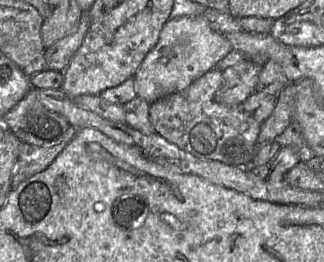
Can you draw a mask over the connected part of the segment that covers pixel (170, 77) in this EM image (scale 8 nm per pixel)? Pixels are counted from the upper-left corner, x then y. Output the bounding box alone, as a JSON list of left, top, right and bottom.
[134,16,233,102]

